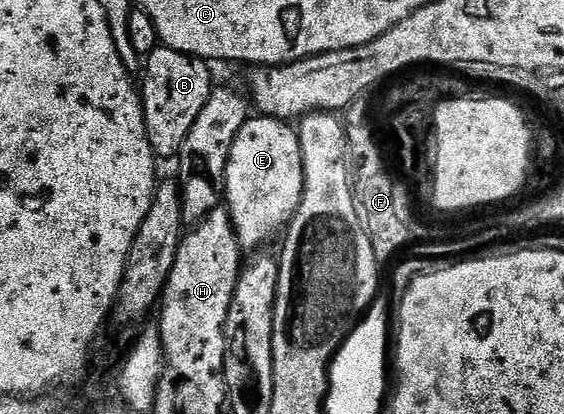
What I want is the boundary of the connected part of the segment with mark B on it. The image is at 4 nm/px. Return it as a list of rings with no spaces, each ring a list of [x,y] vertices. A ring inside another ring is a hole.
[[[161,44],[145,55],[144,70],[145,66],[142,82],[140,78],[140,97],[150,147],[158,158],[177,158],[188,132],[192,132],[192,124],[196,124],[196,116],[204,112],[210,91],[215,89],[216,82],[210,79],[211,67],[203,59]]]

